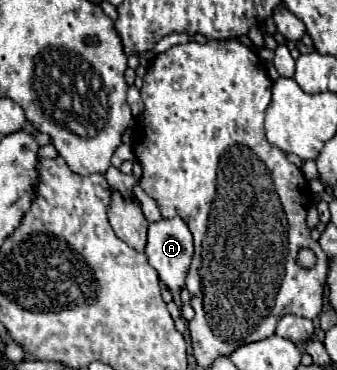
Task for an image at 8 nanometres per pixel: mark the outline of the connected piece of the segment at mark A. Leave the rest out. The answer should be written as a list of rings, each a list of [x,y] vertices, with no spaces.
[[[178,216],[148,226],[148,262],[156,268],[160,280],[170,288],[170,292],[182,290],[192,252],[192,234]]]

